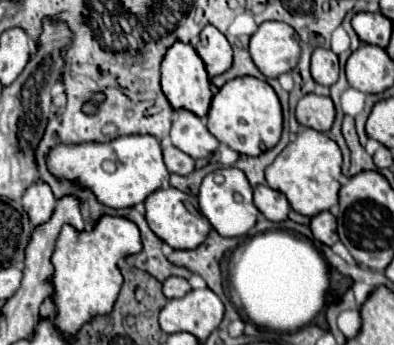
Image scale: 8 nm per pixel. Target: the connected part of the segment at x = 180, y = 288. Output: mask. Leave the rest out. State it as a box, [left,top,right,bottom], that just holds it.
[162,276,190,298]

